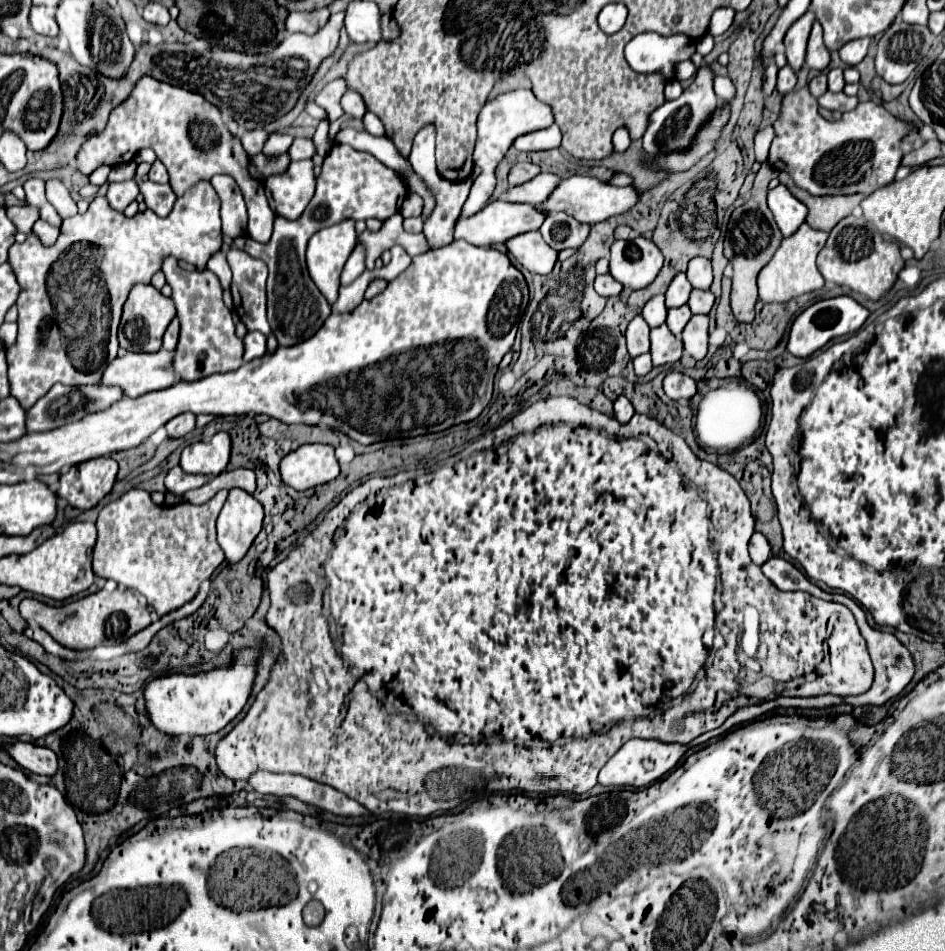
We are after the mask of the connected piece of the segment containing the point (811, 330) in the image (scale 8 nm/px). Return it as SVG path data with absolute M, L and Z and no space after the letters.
M837 296L837 298L829 298L829 300L819 300L815 304L811 304L809 308L805 308L793 320L791 330L789 330L789 338L787 338L787 350L793 356L809 358L815 350L823 348L831 338L857 332L865 324L867 316L869 316L869 310L863 308L859 302L855 302L851 296Z

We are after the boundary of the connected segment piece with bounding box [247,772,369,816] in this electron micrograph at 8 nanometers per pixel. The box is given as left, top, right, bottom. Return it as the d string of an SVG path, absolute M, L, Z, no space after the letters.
M255 772L247 780L251 788L259 794L273 796L293 796L305 804L317 806L321 810L339 814L339 816L363 816L369 814L355 800L349 800L343 792L315 782L299 774L277 774L277 772Z

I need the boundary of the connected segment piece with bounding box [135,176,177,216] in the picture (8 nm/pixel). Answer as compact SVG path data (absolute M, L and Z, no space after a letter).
M135 176L141 196L145 200L145 206L149 210L153 210L157 216L167 216L173 208L173 202L177 200L177 196L173 194L169 184L153 184L151 180L139 180Z

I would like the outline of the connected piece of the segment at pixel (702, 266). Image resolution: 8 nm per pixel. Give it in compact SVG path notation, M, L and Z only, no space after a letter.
M693 258L689 262L689 268L687 268L687 280L691 282L693 288L705 288L709 290L711 282L713 282L713 274L711 274L711 260L709 258Z

